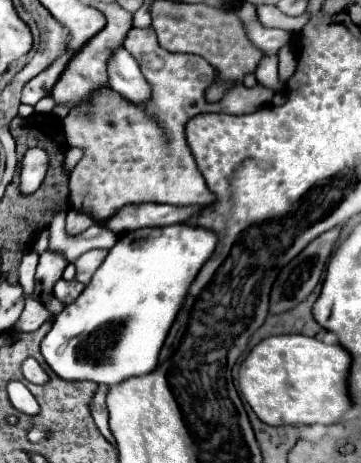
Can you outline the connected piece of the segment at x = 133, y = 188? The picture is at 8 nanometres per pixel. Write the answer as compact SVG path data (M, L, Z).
M153 27L131 29L123 46L140 64L145 81L151 85L151 99L143 105L133 105L113 89L103 87L93 91L63 119L65 135L73 135L73 145L85 151L85 157L73 167L69 179L71 205L81 211L67 213L67 233L71 235L89 229L95 223L93 219L113 217L125 205L215 203L215 195L205 185L187 145L187 121L201 113L251 113L269 105L275 95L275 91L263 85L255 85L253 89L235 85L223 101L207 103L203 93L213 83L215 69L203 57L161 49Z

